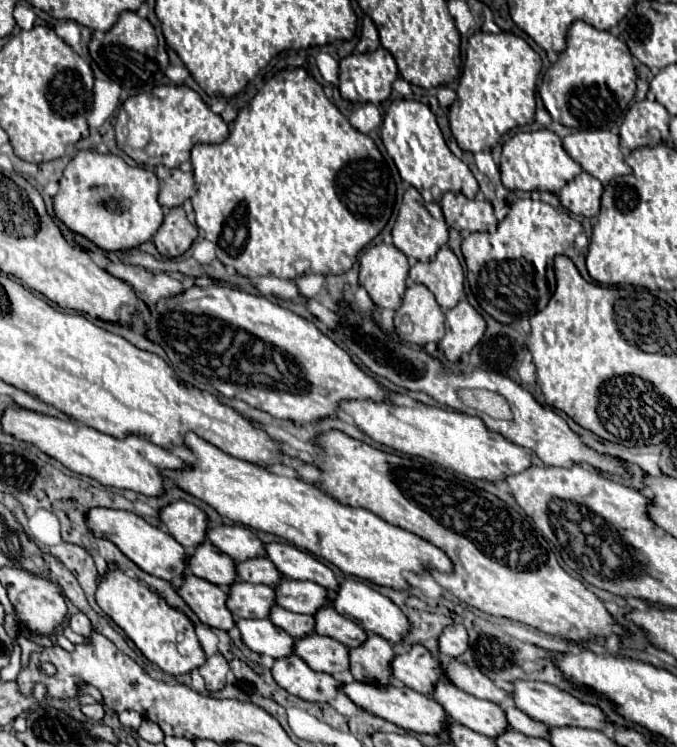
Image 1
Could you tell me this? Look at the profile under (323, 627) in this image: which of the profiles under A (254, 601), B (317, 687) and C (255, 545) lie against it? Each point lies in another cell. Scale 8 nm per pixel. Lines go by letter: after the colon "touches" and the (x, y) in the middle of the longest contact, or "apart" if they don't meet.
A: apart
B: apart
C: apart

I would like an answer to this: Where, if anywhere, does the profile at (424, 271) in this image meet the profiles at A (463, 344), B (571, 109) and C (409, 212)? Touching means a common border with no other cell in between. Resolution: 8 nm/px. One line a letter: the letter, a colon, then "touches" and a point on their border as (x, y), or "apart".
A: touches (453, 306)
B: apart
C: touches (430, 260)

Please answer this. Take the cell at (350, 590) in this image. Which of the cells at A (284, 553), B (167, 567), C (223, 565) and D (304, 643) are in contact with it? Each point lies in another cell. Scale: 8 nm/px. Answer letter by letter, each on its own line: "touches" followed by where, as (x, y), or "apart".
A: touches (334, 588)
B: apart
C: apart
D: apart

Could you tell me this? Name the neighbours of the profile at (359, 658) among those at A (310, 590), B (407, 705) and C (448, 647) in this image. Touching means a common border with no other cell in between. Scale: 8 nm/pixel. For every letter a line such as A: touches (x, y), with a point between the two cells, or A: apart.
A: apart
B: touches (372, 681)
C: apart

